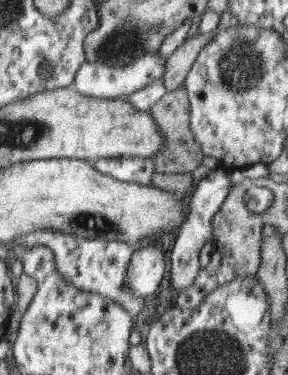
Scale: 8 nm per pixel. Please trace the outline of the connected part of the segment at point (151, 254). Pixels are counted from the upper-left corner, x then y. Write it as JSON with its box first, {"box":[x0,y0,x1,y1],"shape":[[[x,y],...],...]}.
{"box":[126,240,166,296],"shape":[[[150,240],[153,241],[151,244],[146,244],[133,255],[129,270],[126,270],[126,285],[134,295],[152,296],[166,274],[166,250],[155,240]]]}

